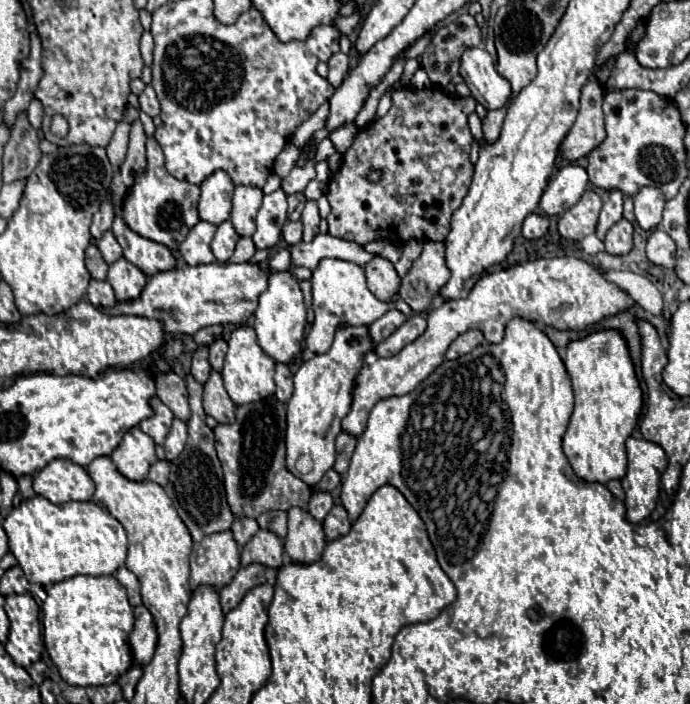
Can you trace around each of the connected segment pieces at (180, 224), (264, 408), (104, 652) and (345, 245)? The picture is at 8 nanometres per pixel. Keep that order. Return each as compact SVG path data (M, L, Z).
M154 136L146 142L146 170L134 176L132 188L126 192L122 202L122 216L128 226L140 236L160 242L170 250L178 248L178 244L186 238L192 226L196 226L198 218L198 198L200 188L196 184L176 180L164 166L164 154Z
M276 396L242 404L236 408L234 424L218 424L214 428L216 434L216 452L224 468L224 486L226 486L226 500L234 512L234 516L250 516L258 518L262 512L268 510L290 510L292 506L306 508L310 498L310 486L296 478L286 468L286 404L280 402Z
M72 576L48 590L42 606L44 644L64 682L72 686L106 686L126 674L132 664L128 636L134 612L126 588L114 576Z
M318 234L314 236L312 242L298 242L294 246L288 246L290 250L290 268L304 266L314 270L320 260L324 258L340 258L340 260L350 260L360 266L364 266L374 254L368 254L360 244L342 240L330 234Z

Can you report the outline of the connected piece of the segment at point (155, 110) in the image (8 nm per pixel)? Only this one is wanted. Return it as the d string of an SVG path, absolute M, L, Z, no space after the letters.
M146 84L144 92L142 92L138 98L140 98L140 110L142 110L142 112L146 112L146 114L152 116L152 118L160 114L160 102L158 102L156 92L154 92L154 88L152 88L150 84Z

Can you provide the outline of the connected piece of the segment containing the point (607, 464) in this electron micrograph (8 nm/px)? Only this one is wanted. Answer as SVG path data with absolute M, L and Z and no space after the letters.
M598 330L570 342L564 358L574 388L574 410L564 434L564 454L576 476L588 482L622 478L626 474L626 438L642 412L642 388L630 360L628 344L618 330Z

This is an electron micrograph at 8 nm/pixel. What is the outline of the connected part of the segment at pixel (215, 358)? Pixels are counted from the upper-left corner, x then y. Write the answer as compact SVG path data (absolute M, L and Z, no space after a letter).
M220 336L220 338L216 338L212 344L210 344L210 364L212 364L212 368L214 370L222 370L222 364L224 364L224 356L226 356L226 348L228 348L228 344L226 344L226 340Z

